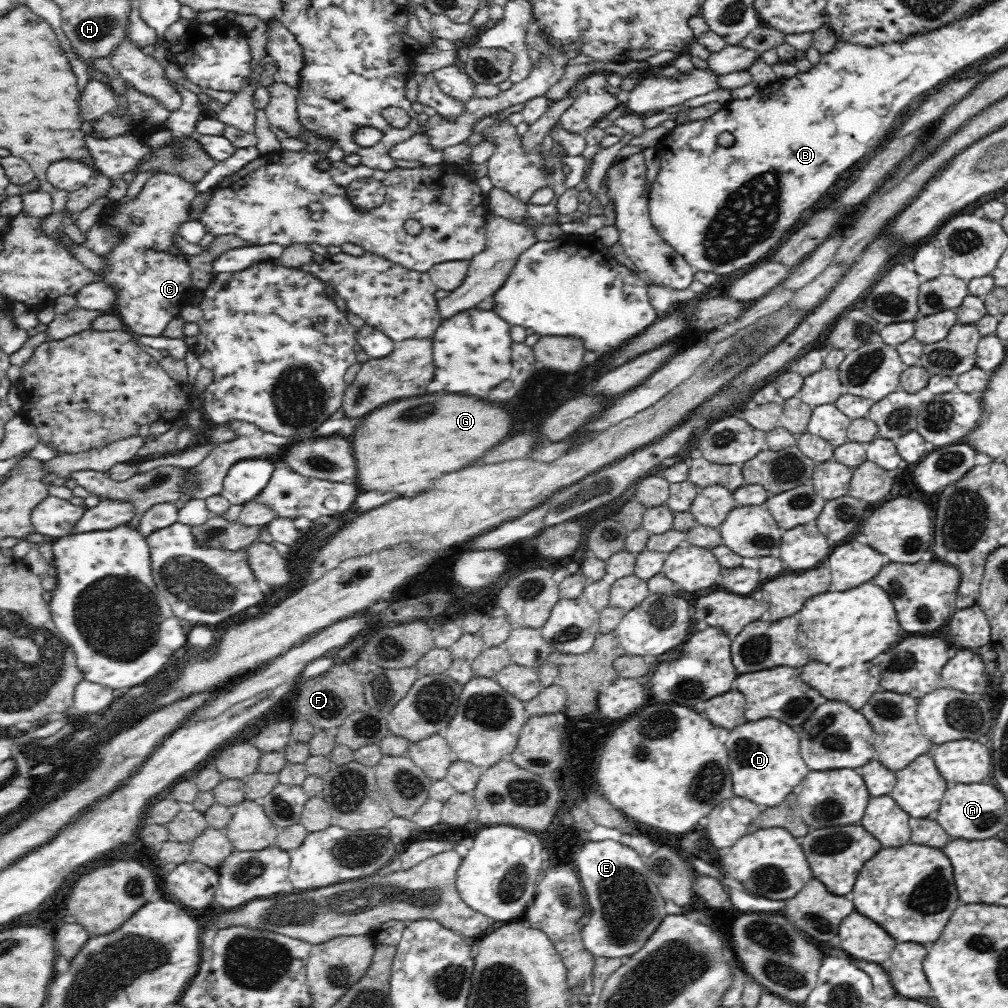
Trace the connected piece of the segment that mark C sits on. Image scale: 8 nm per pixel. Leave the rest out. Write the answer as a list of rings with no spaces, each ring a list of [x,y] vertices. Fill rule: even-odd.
[[[160,172],[152,175],[145,182],[141,192],[134,200],[120,205],[114,205],[114,201],[112,201],[111,206],[106,208],[107,213],[102,217],[104,223],[120,227],[126,236],[110,255],[104,257],[107,266],[99,278],[104,278],[104,281],[108,281],[120,289],[116,314],[122,318],[121,321],[130,328],[131,332],[136,332],[140,336],[160,336],[170,321],[178,317],[182,308],[190,304],[193,299],[196,286],[191,279],[191,270],[185,259],[186,255],[171,242],[171,236],[178,233],[180,224],[192,220],[190,202],[196,197],[193,186],[194,184],[182,180],[179,176]],[[132,218],[142,218],[142,223],[136,225],[132,222]]]

